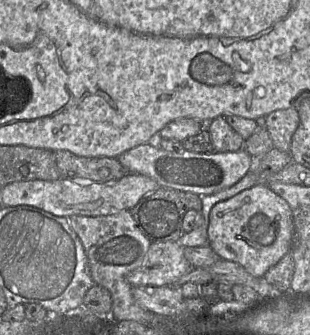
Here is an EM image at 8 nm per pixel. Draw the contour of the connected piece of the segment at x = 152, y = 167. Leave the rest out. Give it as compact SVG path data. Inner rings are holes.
M157 139L136 146L119 155L117 159L129 173L147 176L157 182L160 188L191 192L200 196L215 194L233 186L254 165L254 158L244 149L237 152L168 152L157 145Z

